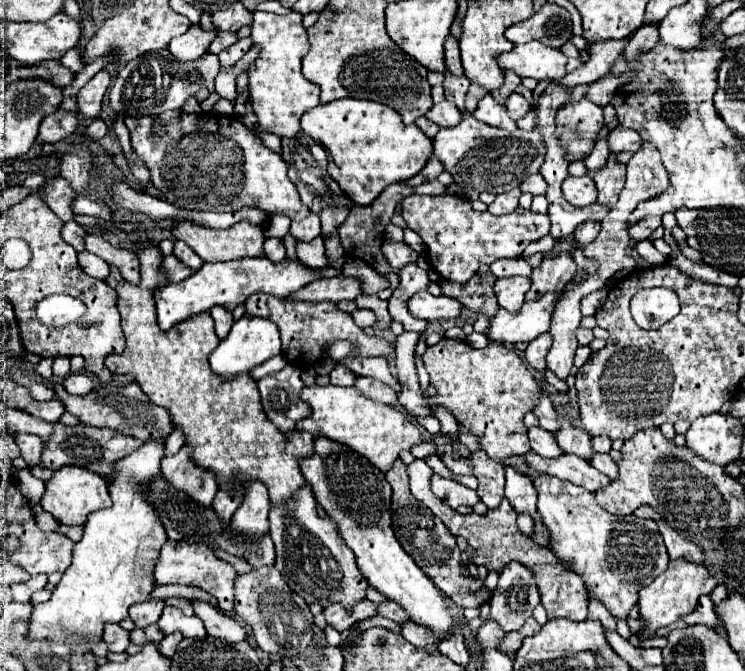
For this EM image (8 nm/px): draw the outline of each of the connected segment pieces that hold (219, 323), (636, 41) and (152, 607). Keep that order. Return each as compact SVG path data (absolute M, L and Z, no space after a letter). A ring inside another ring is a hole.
M215 306L215 308L211 308L211 316L213 316L213 320L215 320L215 332L217 332L217 338L219 338L219 340L227 338L229 330L231 330L231 326L233 326L231 312L227 312L227 310Z
M645 24L641 26L629 40L625 52L623 52L623 58L625 60L635 60L639 54L645 54L647 50L655 48L659 40L659 32L657 32L657 26L655 24Z
M145 600L145 602L131 604L129 616L135 622L135 628L145 628L145 626L155 624L159 620L163 608L165 608L163 600Z

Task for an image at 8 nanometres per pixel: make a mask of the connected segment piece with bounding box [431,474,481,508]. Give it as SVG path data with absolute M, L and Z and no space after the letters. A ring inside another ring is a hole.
M433 474L433 478L431 478L431 490L433 490L433 494L435 494L441 502L445 502L445 504L451 506L451 508L457 508L457 506L461 506L461 504L473 508L473 506L481 500L475 490L471 490L471 488L459 484L459 482L441 478L439 474Z

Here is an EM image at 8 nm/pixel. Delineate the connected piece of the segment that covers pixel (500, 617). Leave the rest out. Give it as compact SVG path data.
M509 562L499 576L499 584L493 592L493 598L489 602L491 612L489 618L495 620L505 632L513 632L519 630L523 626L523 622L531 616L533 608L539 604L539 588L535 586L535 574L531 574L531 570L527 570L527 566L523 566L521 562Z

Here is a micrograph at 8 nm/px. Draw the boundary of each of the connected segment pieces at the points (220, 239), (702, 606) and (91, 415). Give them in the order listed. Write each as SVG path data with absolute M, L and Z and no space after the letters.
M185 220L173 228L173 236L177 240L183 240L185 244L189 244L203 258L203 262L227 262L227 260L239 260L239 258L261 258L261 256L265 256L263 228L253 226L249 222L237 222L231 228L215 230L215 228L195 226L193 222Z
M709 596L699 598L697 608L693 614L683 616L687 624L705 624L705 626L717 626L717 614L713 612L713 602Z
M57 382L53 386L55 390L55 398L63 402L65 410L77 418L81 418L83 424L87 426L97 426L97 428L111 428L117 430L121 434L139 438L139 440L147 440L151 436L159 438L159 436L169 436L173 432L173 422L169 418L169 412L161 406L155 406L153 402L149 402L149 398L143 394L143 390L139 388L139 384L131 382L127 386L119 386L119 384L99 384L95 390L87 392L85 396L73 396L67 394L67 390L63 388L61 382Z

